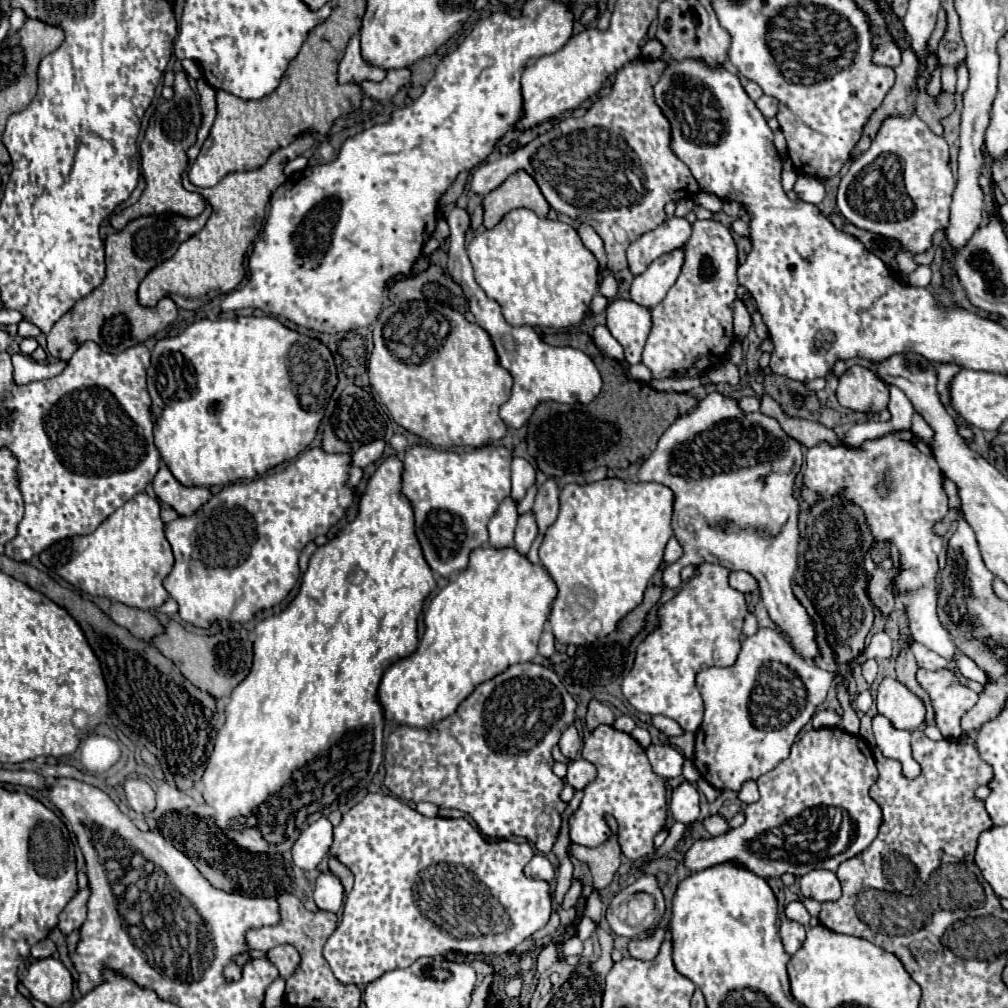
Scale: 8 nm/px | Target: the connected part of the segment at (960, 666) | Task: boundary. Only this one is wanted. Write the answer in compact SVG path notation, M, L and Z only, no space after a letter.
M962 655L955 658L956 670L965 678L980 682L986 682L986 674L968 657Z

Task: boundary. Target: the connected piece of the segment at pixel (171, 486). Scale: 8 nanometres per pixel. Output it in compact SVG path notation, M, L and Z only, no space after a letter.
M160 466L152 486L158 500L172 506L180 516L192 516L212 498L212 492L208 488L182 486L166 466Z

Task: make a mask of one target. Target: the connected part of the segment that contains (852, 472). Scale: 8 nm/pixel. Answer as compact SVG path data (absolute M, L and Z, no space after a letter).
M908 430L866 442L862 448L818 444L806 452L804 484L824 498L844 494L854 500L864 508L874 536L898 546L902 566L892 590L908 608L914 640L942 658L952 660L956 648L938 622L934 588L938 554L944 546L934 526L948 514L948 496L942 488L942 472L930 446Z

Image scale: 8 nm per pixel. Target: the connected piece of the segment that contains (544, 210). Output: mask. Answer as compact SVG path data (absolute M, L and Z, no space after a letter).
M524 170L514 172L496 190L488 192L482 200L482 208L486 228L494 228L498 220L514 208L530 208L540 218L544 218L550 210L538 184Z

